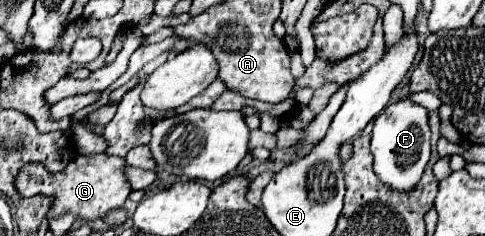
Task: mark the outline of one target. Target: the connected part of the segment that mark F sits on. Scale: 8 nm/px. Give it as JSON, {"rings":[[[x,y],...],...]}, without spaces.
{"rings":[[[403,100],[389,104],[375,120],[371,132],[371,152],[373,152],[373,172],[375,176],[397,192],[413,192],[419,184],[425,164],[431,154],[431,130],[429,130],[429,110],[421,104]]]}

